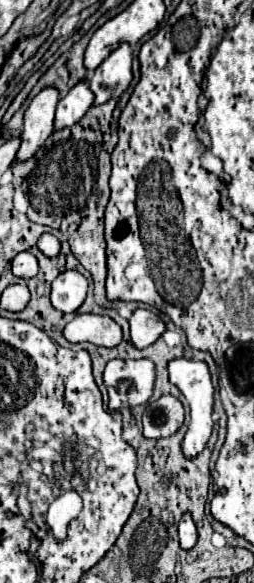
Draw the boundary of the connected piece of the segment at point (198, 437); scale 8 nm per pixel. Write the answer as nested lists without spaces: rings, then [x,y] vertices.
[[[173,359],[169,363],[169,379],[173,385],[177,385],[181,389],[181,393],[185,395],[185,399],[189,401],[191,407],[191,423],[183,441],[183,453],[191,459],[195,457],[199,451],[203,451],[203,447],[207,445],[207,439],[211,437],[211,429],[213,429],[213,419],[211,419],[211,411],[213,411],[213,385],[211,385],[211,375],[207,369],[205,361],[195,361],[195,359]]]

